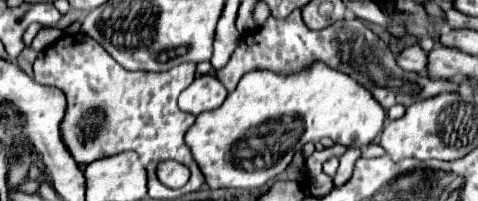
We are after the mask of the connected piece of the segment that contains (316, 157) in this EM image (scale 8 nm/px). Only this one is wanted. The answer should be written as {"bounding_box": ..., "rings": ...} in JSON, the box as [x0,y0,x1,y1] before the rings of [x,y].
{"bounding_box":[306,144,347,178],"rings":[[[334,144],[333,146],[325,148],[321,151],[315,150],[306,160],[306,167],[309,170],[307,170],[307,173],[311,178],[315,178],[322,172],[323,163],[327,159],[334,156],[340,157],[347,150],[347,147],[339,144]]]}

